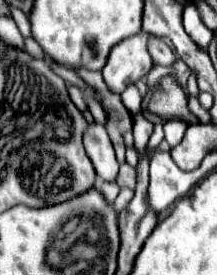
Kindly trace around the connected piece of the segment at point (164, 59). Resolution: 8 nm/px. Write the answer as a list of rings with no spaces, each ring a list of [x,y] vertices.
[[[148,35],[148,51],[156,65],[172,65],[174,63],[172,49],[156,35]]]

